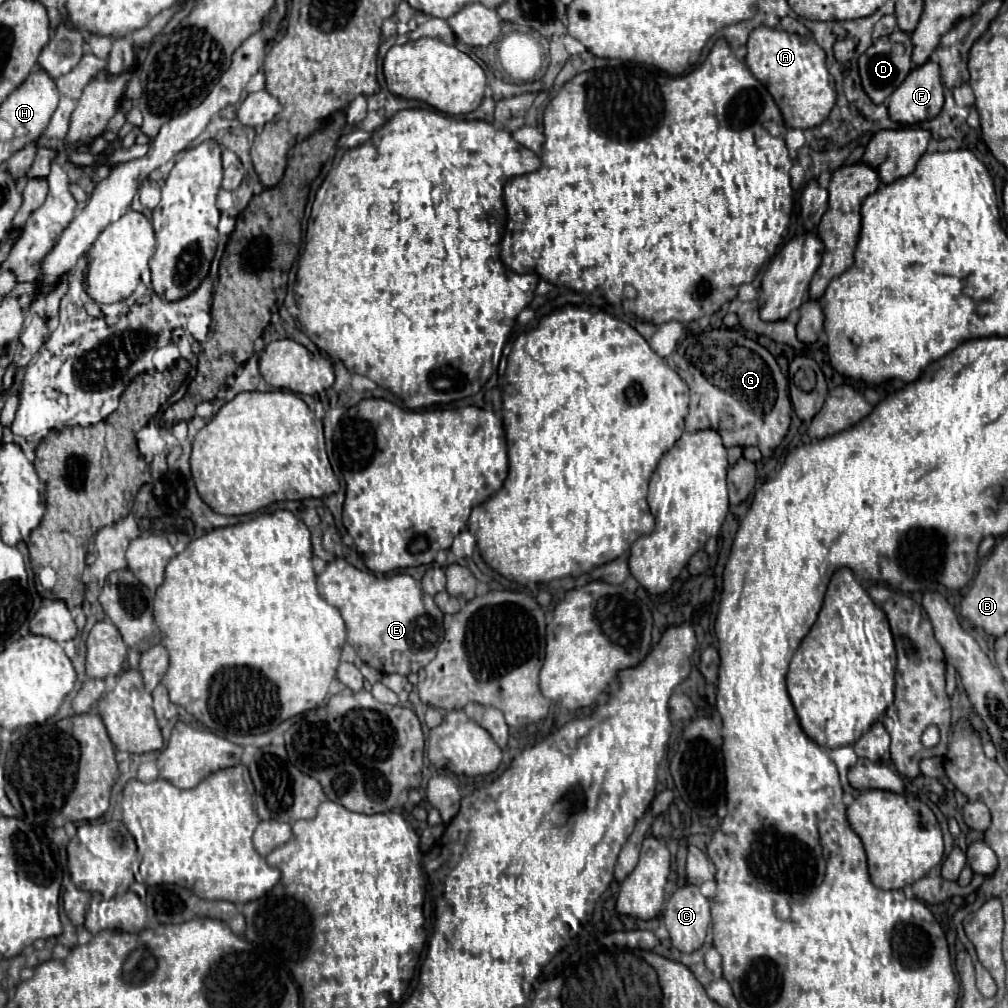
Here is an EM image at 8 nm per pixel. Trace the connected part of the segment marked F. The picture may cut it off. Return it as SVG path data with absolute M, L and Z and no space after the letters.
M926 61L922 67L916 67L910 71L910 75L904 79L904 83L890 95L888 111L890 117L902 125L914 125L924 119L932 119L940 113L944 105L944 85L940 79L940 67L936 61Z

